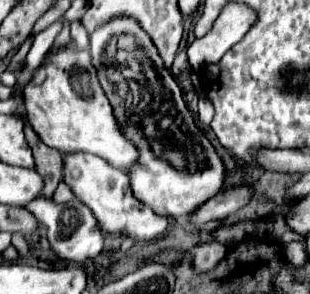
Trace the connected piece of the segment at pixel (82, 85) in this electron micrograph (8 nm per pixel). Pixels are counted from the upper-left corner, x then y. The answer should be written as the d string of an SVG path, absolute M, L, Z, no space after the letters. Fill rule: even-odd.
M68 45L48 53L32 81L22 89L22 95L28 123L46 145L62 153L82 151L98 155L122 171L128 171L138 163L138 147L134 147L134 143L122 135L88 51L76 51L74 45Z

